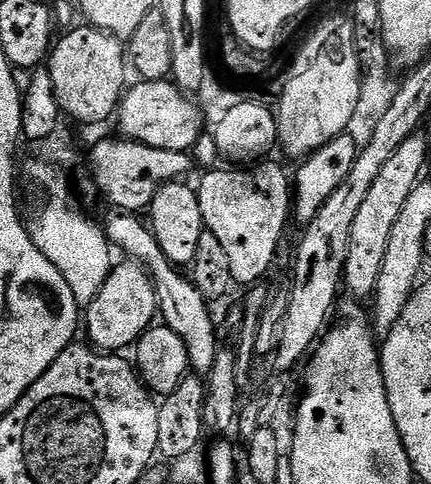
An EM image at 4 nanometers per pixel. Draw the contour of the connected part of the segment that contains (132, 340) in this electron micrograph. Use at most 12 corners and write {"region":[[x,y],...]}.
{"region":[[111,270],[85,308],[99,352],[133,348],[159,315],[150,274]]}

